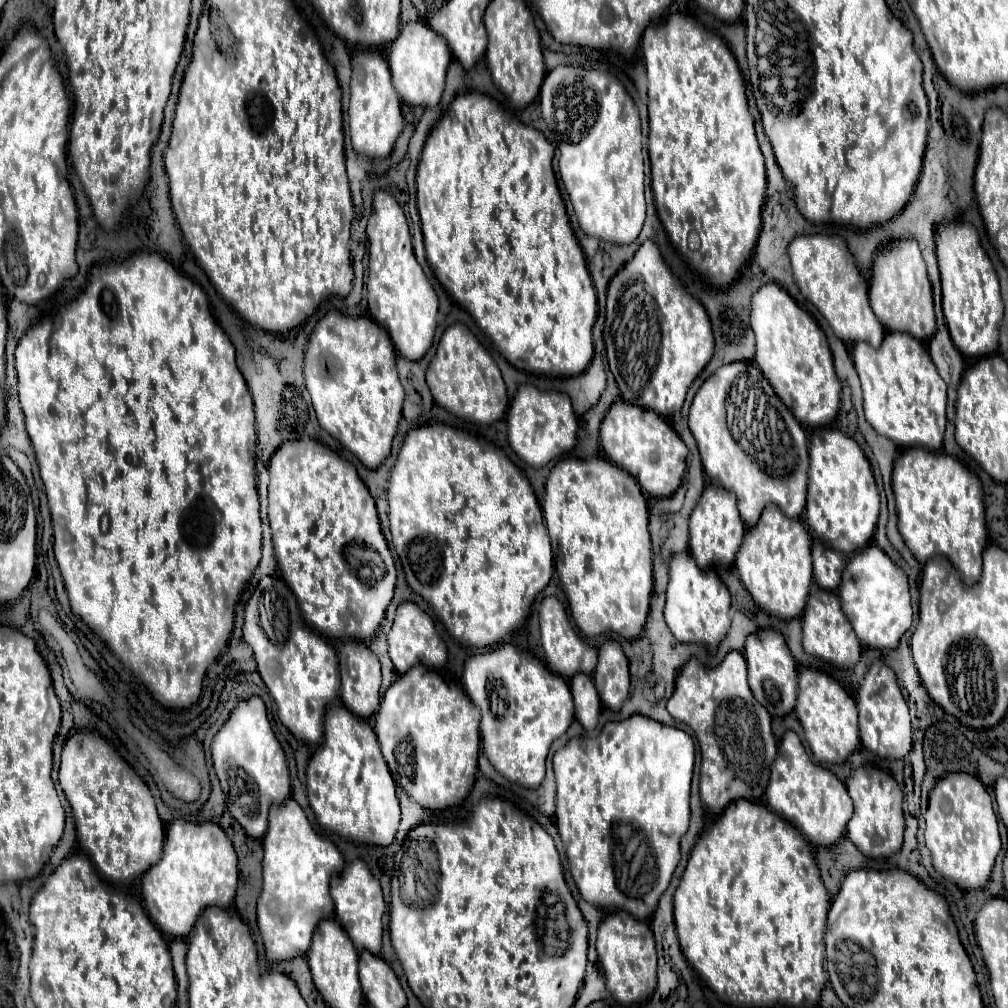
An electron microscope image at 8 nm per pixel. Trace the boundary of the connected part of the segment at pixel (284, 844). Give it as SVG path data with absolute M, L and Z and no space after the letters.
M287 798L283 806L271 808L269 810L269 830L263 838L263 890L257 900L257 924L259 932L263 938L265 946L265 956L269 964L281 962L281 960L291 960L297 956L305 956L309 946L311 946L311 936L319 920L323 918L333 918L333 900L329 894L329 882L335 874L341 874L345 862L341 852L335 848L335 844L323 836L319 836L301 806L293 800Z

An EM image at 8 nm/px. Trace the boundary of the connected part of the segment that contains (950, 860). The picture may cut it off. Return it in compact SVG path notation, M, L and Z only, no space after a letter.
M959 772L941 778L929 794L925 822L925 844L931 852L933 868L961 890L985 888L1001 848L1001 838L991 796L985 792L983 784L975 776Z

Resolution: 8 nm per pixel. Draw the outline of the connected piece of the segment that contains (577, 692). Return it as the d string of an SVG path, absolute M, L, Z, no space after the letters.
M573 676L569 686L575 700L577 722L585 730L593 730L597 726L597 718L601 712L601 700L597 696L597 690L593 688L593 680L589 676Z

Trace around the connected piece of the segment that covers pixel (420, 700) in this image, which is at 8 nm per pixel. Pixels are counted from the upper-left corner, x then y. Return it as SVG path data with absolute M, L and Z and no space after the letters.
M413 666L387 688L375 720L375 734L395 784L427 810L461 804L477 776L479 718L477 706L460 685L451 685L427 666Z

